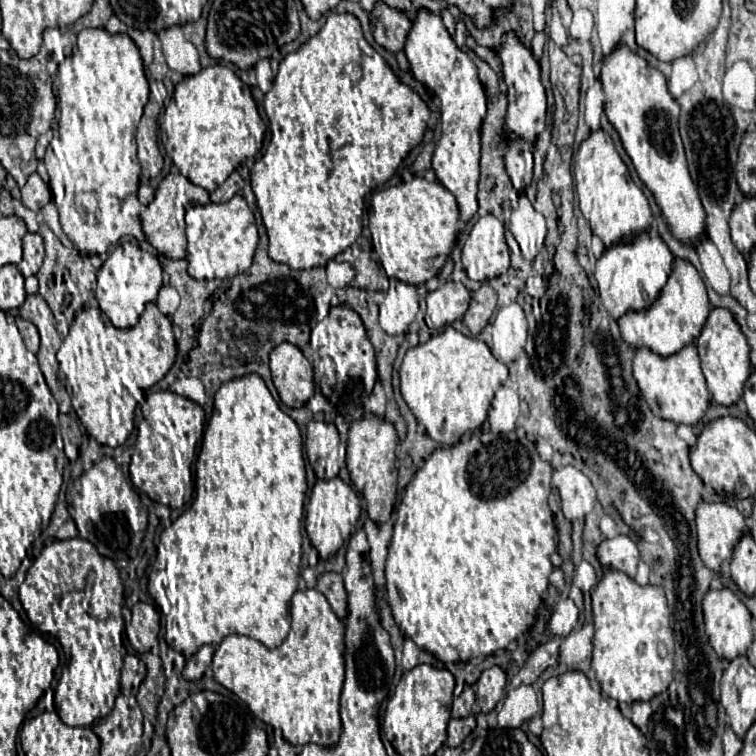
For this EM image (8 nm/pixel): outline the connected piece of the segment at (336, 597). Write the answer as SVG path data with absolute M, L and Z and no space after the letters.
M321 573L317 577L315 589L327 597L331 609L335 611L335 615L339 619L343 619L347 615L347 593L343 589L341 573Z

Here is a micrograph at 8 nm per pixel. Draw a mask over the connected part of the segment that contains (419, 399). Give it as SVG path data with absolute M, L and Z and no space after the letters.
M449 325L443 333L431 337L427 343L409 349L405 353L399 375L401 375L401 395L409 405L409 409L413 411L413 415L417 417L417 421L427 429L427 435L441 445L453 445L461 439L463 433L475 431L487 419L493 395L507 379L507 365L497 361L483 341L471 339Z

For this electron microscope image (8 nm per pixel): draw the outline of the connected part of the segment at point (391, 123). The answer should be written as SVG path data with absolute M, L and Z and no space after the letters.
M331 13L315 37L311 37L307 43L303 43L297 51L283 57L283 61L279 63L277 77L273 81L273 89L265 95L263 105L265 105L265 113L267 113L269 125L271 125L271 143L265 149L263 157L259 161L255 161L255 165L251 169L251 187L257 197L257 207L261 211L263 225L269 235L269 257L277 263L289 265L293 269L325 267L327 261L331 261L335 255L339 255L349 245L353 245L355 239L361 235L361 215L363 215L365 195L369 191L373 191L375 187L383 185L385 181L389 181L391 175L395 173L395 169L407 157L407 153L423 141L427 121L431 115L429 107L409 85L405 85L393 73L393 69L387 65L387 61L365 41L359 19L349 13Z

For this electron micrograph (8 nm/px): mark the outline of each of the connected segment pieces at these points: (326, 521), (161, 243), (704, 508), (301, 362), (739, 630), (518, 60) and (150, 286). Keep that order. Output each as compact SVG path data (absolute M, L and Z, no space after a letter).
M339 477L315 483L309 503L305 507L305 529L309 533L313 547L319 551L321 559L329 559L337 553L337 549L349 537L351 529L357 525L359 515L361 515L361 507L359 507L357 493Z
M169 173L157 187L155 199L143 209L141 223L147 235L147 241L155 247L157 253L165 255L167 259L181 259L187 255L187 239L185 239L185 215L187 205L207 205L209 193L203 187L197 187L181 173Z
M707 503L697 507L697 537L703 563L715 573L725 561L731 561L735 545L749 533L745 517L727 503Z
M281 343L271 353L271 375L287 407L303 407L315 393L313 367L299 347Z
M711 589L703 599L703 615L705 615L705 631L709 637L709 643L719 657L731 661L737 655L747 655L753 643L751 613L731 589L721 589L721 591Z
M515 31L503 33L501 47L499 47L499 59L501 59L501 69L503 69L503 79L507 83L507 99L509 99L505 133L511 139L521 137L527 141L535 141L537 135L545 129L545 111L547 111L545 89L539 77L539 63L533 57L533 51L521 43Z
M121 245L115 247L101 269L97 271L97 283L95 283L95 299L101 307L101 311L111 319L115 327L133 327L143 313L145 305L155 301L159 287L163 285L163 269L159 265L157 255L145 251L145 249L127 249L123 251Z

